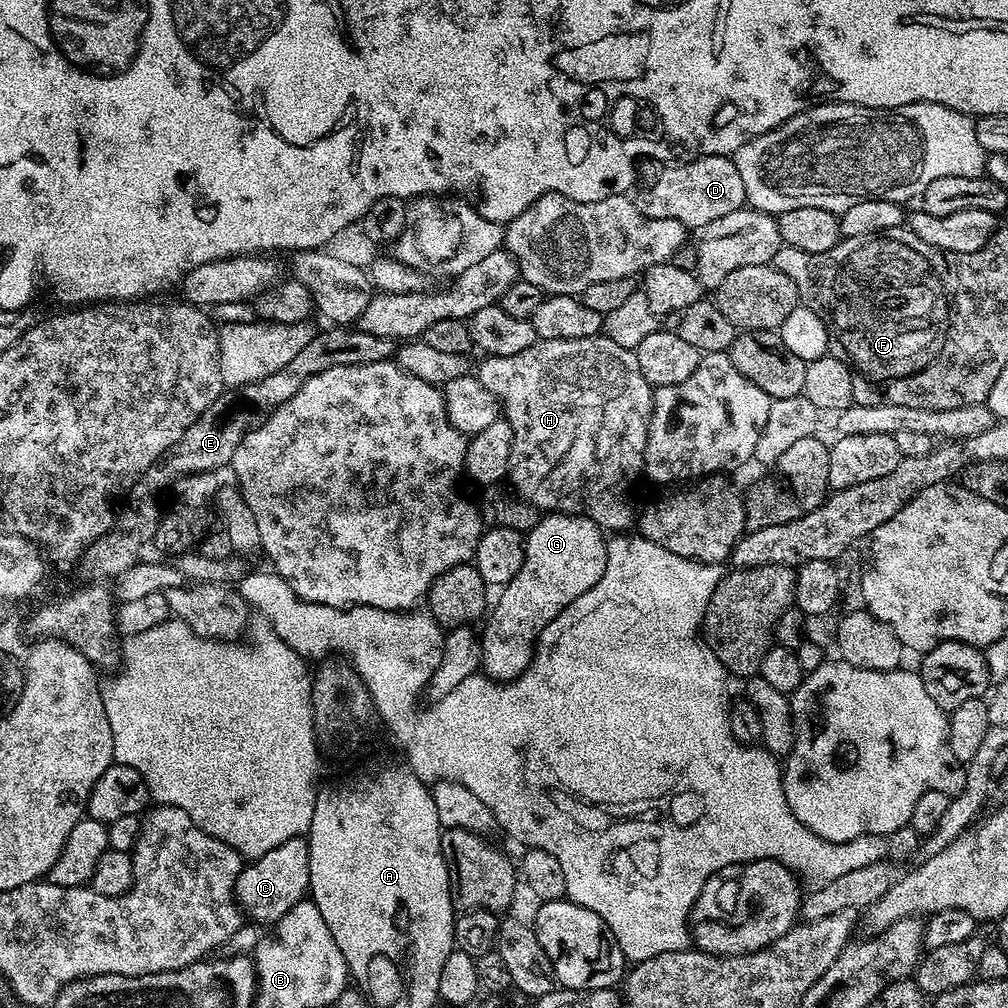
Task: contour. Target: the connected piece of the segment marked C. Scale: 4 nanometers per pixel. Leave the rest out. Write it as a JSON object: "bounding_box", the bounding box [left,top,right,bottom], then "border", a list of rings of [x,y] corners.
{"bounding_box":[234,839,310,926],"border":[[[307,839],[287,840],[265,856],[255,857],[243,871],[234,889],[235,903],[240,905],[241,913],[256,924],[274,926],[299,900],[309,895],[310,854]]]}

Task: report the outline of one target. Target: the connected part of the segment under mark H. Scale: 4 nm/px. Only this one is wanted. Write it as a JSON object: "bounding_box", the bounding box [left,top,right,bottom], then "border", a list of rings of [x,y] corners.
{"bounding_box":[478,335,652,534],"border":[[[606,335],[590,338],[554,338],[553,340],[537,339],[526,350],[509,356],[484,356],[478,364],[478,379],[490,394],[500,401],[503,419],[510,422],[512,431],[512,453],[508,463],[510,484],[524,499],[529,500],[535,508],[545,513],[568,513],[576,516],[588,516],[601,528],[612,534],[620,534],[632,524],[632,508],[628,505],[628,487],[641,475],[644,466],[644,451],[648,441],[648,424],[652,420],[652,385],[642,378],[642,369],[638,367],[638,358],[633,349],[618,346],[618,342],[610,342]]]}

